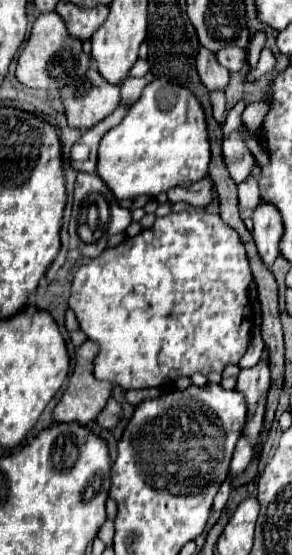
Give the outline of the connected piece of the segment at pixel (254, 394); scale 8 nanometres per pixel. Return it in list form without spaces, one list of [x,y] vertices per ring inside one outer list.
[[[260,360],[252,368],[240,370],[236,390],[244,394],[248,402],[248,410],[254,410],[254,402],[258,402],[258,398],[268,392],[268,384],[270,384],[270,370],[266,360]]]

